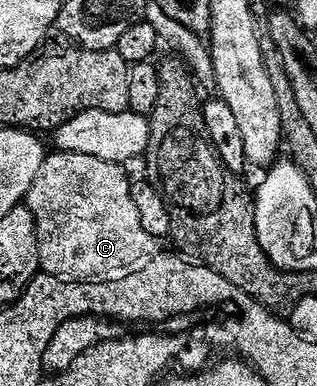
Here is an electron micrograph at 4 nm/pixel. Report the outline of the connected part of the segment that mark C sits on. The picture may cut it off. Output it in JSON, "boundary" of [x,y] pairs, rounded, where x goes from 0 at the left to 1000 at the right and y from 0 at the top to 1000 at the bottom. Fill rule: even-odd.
{"boundary":[[[177,391],[142,409],[82,518],[82,534],[107,552],[120,666],[136,710],[218,733],[350,728],[391,723],[489,684],[511,640],[486,614],[473,614],[473,604],[461,604],[448,583],[448,560],[416,508],[420,466],[404,464],[391,443],[401,440],[382,425],[271,407],[259,396]]]}

